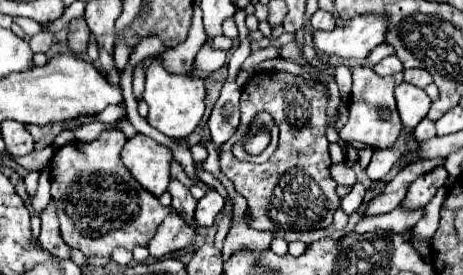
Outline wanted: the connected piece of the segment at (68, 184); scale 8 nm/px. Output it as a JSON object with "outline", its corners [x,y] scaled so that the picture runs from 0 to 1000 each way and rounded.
{"outline":[[[233,465],[203,516],[134,531],[108,582],[112,720],[121,720],[121,778],[130,778],[130,836],[138,851],[138,873],[147,880],[147,895],[168,902],[173,916],[199,938],[238,938],[251,895],[276,909],[289,909],[289,895],[320,895],[320,873],[337,851],[346,807],[367,771],[376,771],[371,756],[346,749],[341,720],[320,705],[320,691],[311,691],[272,618],[272,604],[259,582],[259,545],[268,538],[272,509],[276,502],[259,473]]]}

